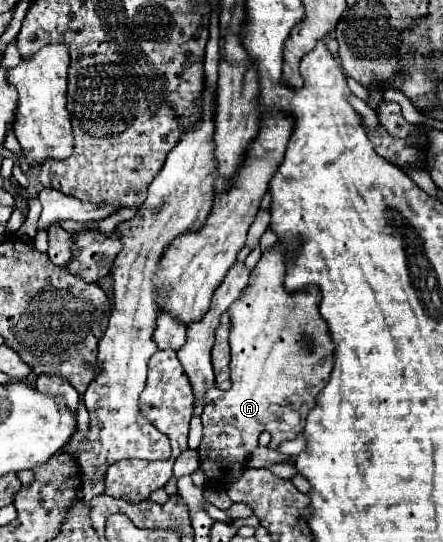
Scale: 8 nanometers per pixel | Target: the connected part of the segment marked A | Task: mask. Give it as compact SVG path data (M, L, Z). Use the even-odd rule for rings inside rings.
M275 243L273 247L265 249L259 263L255 265L255 269L251 271L251 277L249 277L249 283L245 287L245 291L239 295L239 299L235 299L229 307L229 317L231 317L231 333L229 333L229 343L231 343L231 381L233 381L233 387L229 391L221 391L217 387L213 387L211 391L207 391L207 405L203 409L203 415L201 415L201 421L203 424L203 437L201 439L201 445L199 445L199 469L205 473L205 479L207 479L207 485L211 487L221 487L221 489L227 489L227 485L235 483L243 471L247 469L247 457L259 447L259 435L263 431L269 431L271 433L271 443L269 443L269 449L277 449L283 441L289 441L289 439L295 439L303 427L305 427L306 417L309 411L314 407L317 393L325 387L325 383L329 381L329 375L331 375L331 369L333 369L333 343L329 339L329 329L325 327L325 321L321 319L319 315L319 304L321 303L321 295L301 295L303 291L297 291L297 295L287 295L285 291L285 255L281 255L281 243ZM301 335L309 335L309 339L313 339L313 351L305 351L303 349L303 343L301 343ZM291 409L297 409L301 415L290 415Z

